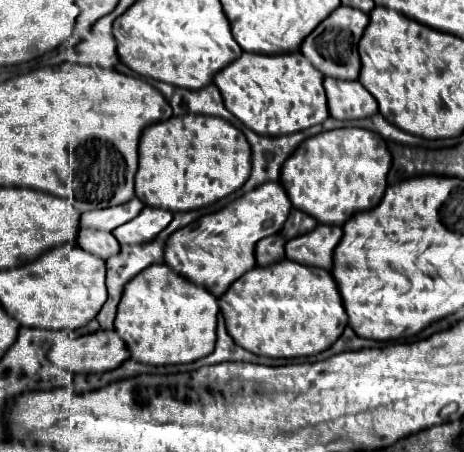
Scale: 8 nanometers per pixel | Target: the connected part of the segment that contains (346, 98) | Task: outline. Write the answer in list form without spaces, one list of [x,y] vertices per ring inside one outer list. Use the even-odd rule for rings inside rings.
[[[324,77],[324,89],[328,97],[328,111],[334,119],[350,121],[378,113],[376,99],[362,87],[360,81],[340,81]]]

